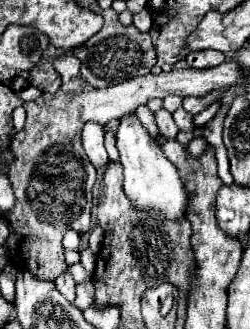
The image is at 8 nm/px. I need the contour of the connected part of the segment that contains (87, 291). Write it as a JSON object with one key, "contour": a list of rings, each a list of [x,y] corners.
{"contour":[[[77,284],[75,294],[77,294],[77,298],[75,298],[73,304],[79,310],[85,310],[85,308],[89,308],[93,304],[93,284]]]}

